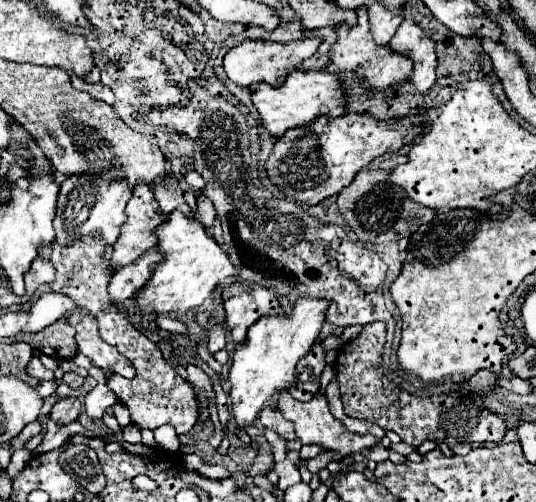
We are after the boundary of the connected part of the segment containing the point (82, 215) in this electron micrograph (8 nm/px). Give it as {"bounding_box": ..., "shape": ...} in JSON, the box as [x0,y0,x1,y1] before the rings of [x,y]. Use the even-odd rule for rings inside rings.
{"bounding_box":[53,174,133,244],"shape":[[[89,174],[67,176],[59,192],[57,216],[53,222],[55,232],[57,232],[57,242],[69,244],[97,230],[107,238],[107,242],[117,242],[119,230],[127,220],[125,206],[131,196],[133,196],[133,188],[125,182],[125,178],[109,180],[109,178],[97,178],[93,174],[91,176]]]}

